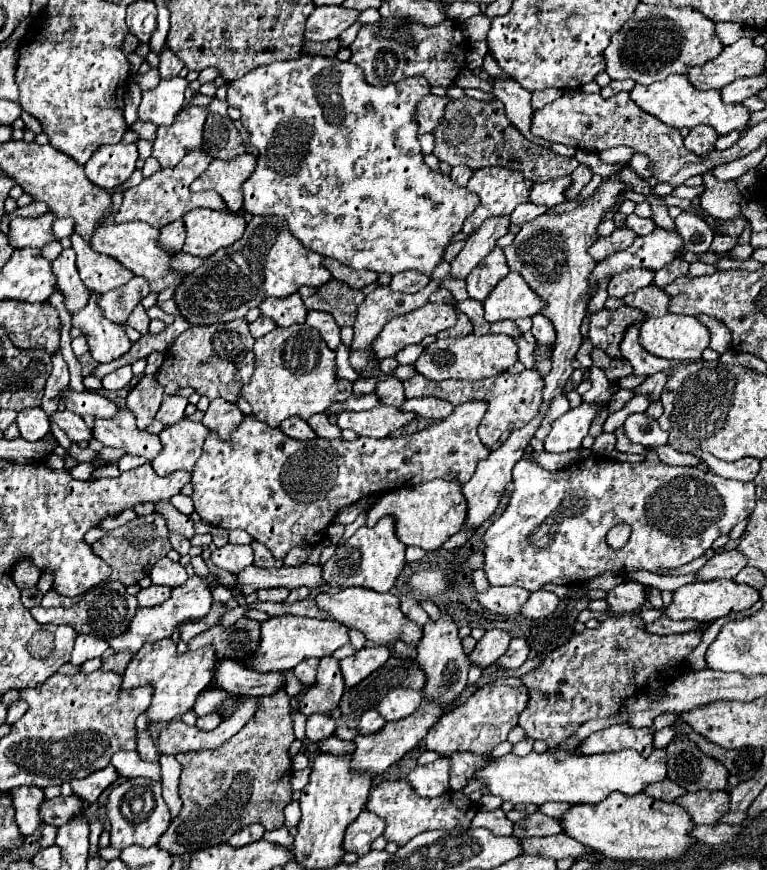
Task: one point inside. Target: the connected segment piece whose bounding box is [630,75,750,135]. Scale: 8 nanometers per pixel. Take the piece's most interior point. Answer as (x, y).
(676, 101)

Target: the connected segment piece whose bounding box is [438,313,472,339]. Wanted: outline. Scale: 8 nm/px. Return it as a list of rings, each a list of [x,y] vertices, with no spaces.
[[[458,313],[458,323],[450,329],[446,329],[444,333],[438,333],[440,339],[444,337],[460,337],[460,335],[468,335],[472,333],[472,323],[468,321],[468,317],[464,317],[464,313]]]

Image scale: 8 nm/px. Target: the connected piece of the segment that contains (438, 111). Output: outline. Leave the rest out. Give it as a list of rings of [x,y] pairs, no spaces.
[[[428,95],[420,101],[418,113],[416,113],[416,119],[418,119],[418,125],[420,125],[418,133],[432,133],[436,129],[436,125],[440,125],[448,101],[452,101],[448,95],[444,95],[444,97]]]

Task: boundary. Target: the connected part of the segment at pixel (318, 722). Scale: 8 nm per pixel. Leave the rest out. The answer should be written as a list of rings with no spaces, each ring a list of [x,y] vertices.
[[[312,715],[306,723],[306,737],[312,743],[320,743],[328,737],[332,737],[336,731],[336,723],[332,717],[324,717],[324,715]]]

